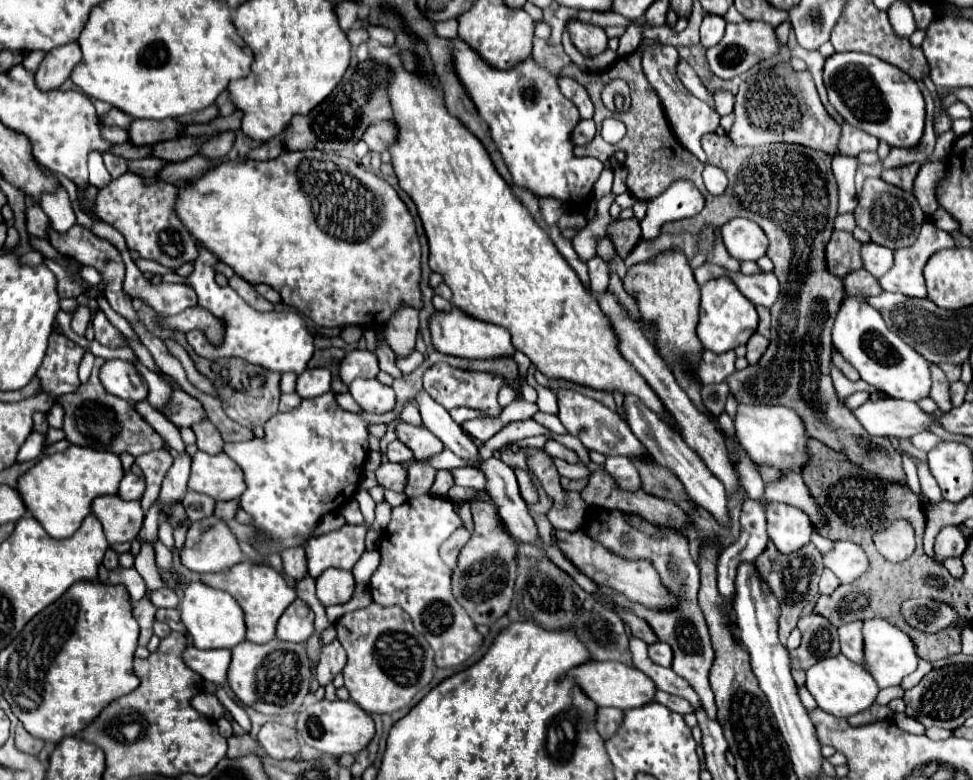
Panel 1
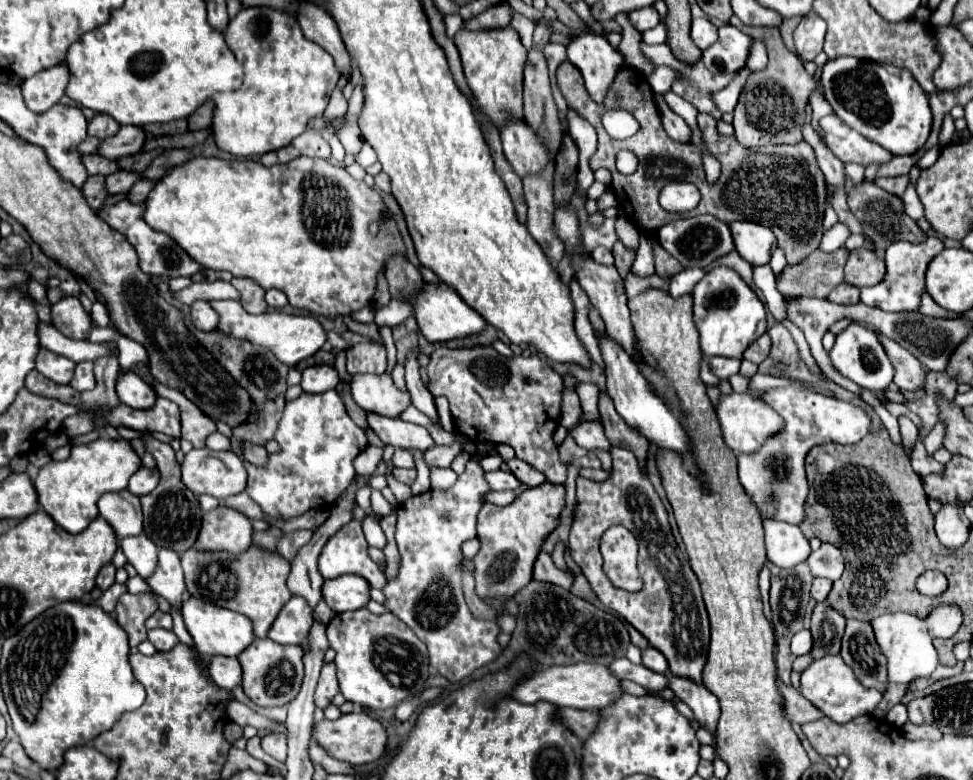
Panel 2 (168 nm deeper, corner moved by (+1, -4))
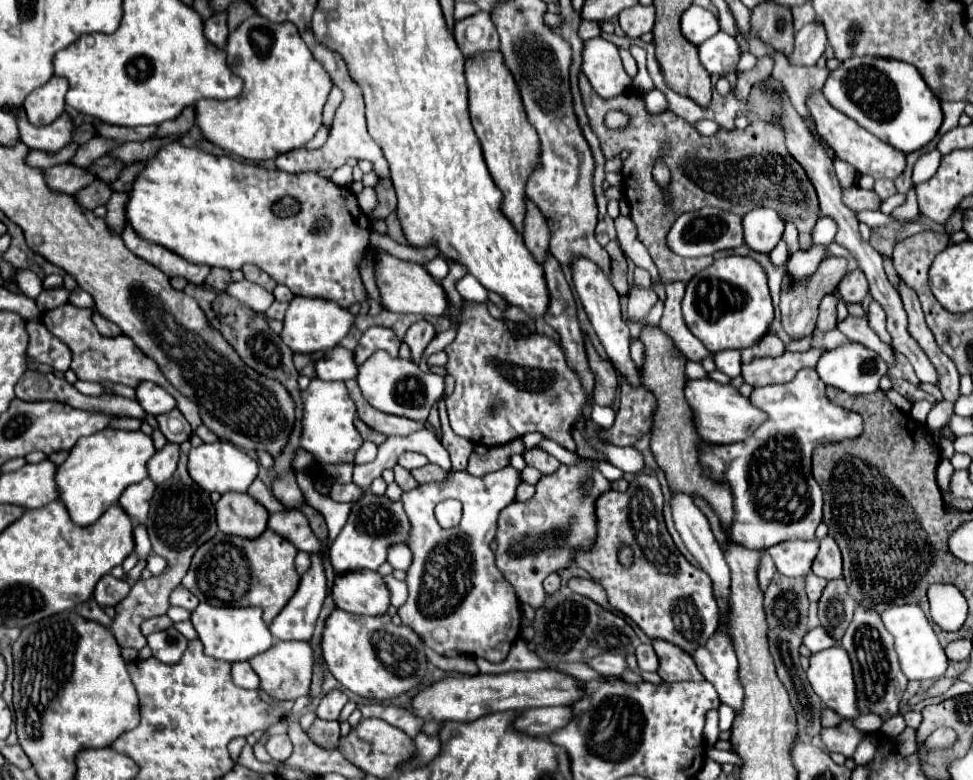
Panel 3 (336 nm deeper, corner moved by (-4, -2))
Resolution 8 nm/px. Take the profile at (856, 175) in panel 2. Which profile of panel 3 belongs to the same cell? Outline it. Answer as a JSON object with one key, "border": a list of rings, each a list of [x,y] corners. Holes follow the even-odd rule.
{"border":[[[835,160],[833,166],[835,166],[835,174],[837,174],[837,178],[839,178],[839,184],[841,184],[843,188],[855,184],[855,180],[857,180],[857,170],[855,170],[851,164],[847,164],[847,162],[843,162],[843,160]]]}

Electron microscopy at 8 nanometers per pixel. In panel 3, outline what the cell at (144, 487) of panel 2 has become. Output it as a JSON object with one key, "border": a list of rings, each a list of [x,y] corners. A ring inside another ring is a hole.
{"border":[[[167,442],[159,452],[155,452],[155,456],[149,460],[147,464],[147,470],[149,470],[149,478],[155,482],[155,484],[161,484],[165,480],[169,480],[177,468],[177,462],[179,462],[179,456],[181,456],[181,448],[179,444],[171,444]]]}

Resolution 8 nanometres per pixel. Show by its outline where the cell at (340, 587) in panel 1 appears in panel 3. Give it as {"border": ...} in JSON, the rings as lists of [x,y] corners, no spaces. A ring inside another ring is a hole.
{"border":[[[373,572],[339,574],[333,584],[335,606],[363,616],[381,616],[389,608],[389,588],[383,578]]]}

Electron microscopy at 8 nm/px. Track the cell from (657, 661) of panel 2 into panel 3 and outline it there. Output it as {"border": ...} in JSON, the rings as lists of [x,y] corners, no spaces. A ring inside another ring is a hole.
{"border":[[[641,644],[635,652],[637,656],[637,666],[639,670],[647,670],[647,672],[655,672],[657,670],[657,654],[653,654],[653,646],[651,644]]]}

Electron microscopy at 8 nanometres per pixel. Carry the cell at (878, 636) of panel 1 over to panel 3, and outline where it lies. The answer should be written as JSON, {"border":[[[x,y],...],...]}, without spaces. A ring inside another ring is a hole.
{"border":[[[903,604],[889,608],[881,614],[885,628],[893,634],[895,638],[895,650],[901,662],[901,668],[909,680],[933,680],[941,678],[947,670],[947,656],[945,650],[941,648],[937,634],[933,632],[925,612],[917,604]]]}

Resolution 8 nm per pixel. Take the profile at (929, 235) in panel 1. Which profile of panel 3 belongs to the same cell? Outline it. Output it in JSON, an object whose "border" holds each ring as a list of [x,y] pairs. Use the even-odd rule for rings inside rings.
{"border":[[[871,302],[869,310],[867,310],[867,322],[869,322],[869,328],[871,328],[887,346],[891,346],[891,336],[887,336],[887,330],[885,330],[885,312],[883,312],[883,308],[881,308],[877,302]]]}

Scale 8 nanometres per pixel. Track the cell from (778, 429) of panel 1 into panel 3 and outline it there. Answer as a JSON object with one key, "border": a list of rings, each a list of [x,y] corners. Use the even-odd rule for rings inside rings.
{"border":[[[687,378],[683,394],[691,408],[691,420],[699,438],[711,444],[733,444],[737,440],[745,440],[745,436],[749,436],[749,432],[757,424],[761,424],[761,420],[765,420],[765,412],[755,410],[749,404],[749,398],[741,396],[733,386],[719,384],[711,378],[701,378],[701,380]]]}

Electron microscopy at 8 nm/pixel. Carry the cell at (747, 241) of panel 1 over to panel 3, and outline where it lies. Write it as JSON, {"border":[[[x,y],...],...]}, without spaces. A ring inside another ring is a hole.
{"border":[[[753,208],[743,216],[745,244],[755,252],[771,252],[783,236],[785,222],[771,208]]]}

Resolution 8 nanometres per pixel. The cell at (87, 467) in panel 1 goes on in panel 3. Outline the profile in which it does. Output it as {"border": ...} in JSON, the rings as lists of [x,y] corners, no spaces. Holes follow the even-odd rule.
{"border":[[[105,428],[97,434],[77,440],[67,460],[57,468],[57,484],[61,502],[67,506],[71,520],[79,526],[93,524],[111,504],[115,504],[121,492],[147,478],[147,460],[155,454],[151,436],[141,430],[115,430]]]}

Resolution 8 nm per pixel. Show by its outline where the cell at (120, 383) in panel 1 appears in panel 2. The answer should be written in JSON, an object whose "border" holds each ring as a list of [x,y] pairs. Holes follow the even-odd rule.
{"border":[[[120,372],[116,378],[116,394],[130,408],[150,408],[156,402],[156,392],[136,372]]]}

